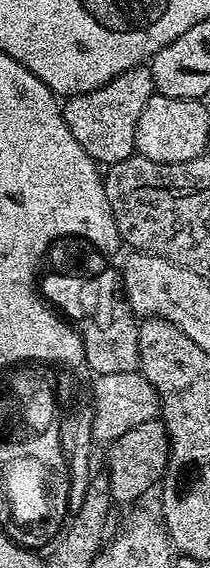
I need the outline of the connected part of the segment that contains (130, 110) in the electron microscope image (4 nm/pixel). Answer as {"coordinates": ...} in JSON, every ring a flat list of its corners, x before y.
{"coordinates":[[147,66,130,68,120,76,114,76,108,84,92,92,82,92,79,96,72,96,62,105,63,117,77,142,81,142,81,150,89,154,96,165,110,166,127,160,136,155,135,135,137,134,137,118,141,118,141,110,145,110,145,102,156,95,155,83,151,77,151,69]]}

